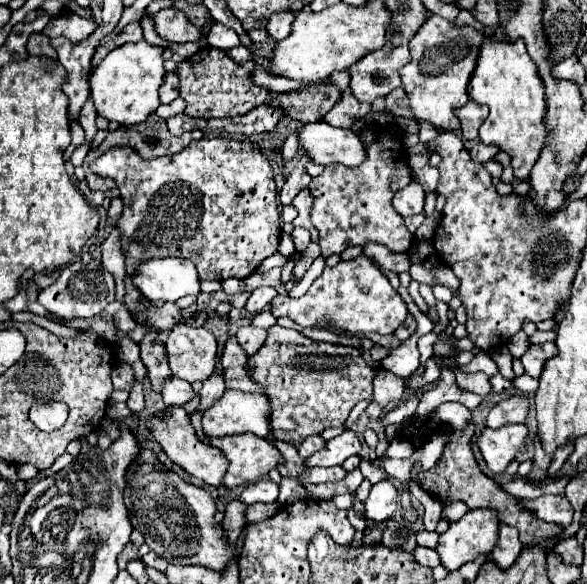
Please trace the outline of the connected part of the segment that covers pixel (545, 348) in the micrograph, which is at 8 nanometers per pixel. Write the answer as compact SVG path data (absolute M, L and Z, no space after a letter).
M544 342L540 346L530 346L526 350L526 354L522 356L522 366L524 366L524 370L526 370L528 376L540 378L546 360L554 358L556 354L558 354L558 348L556 348L554 342Z

